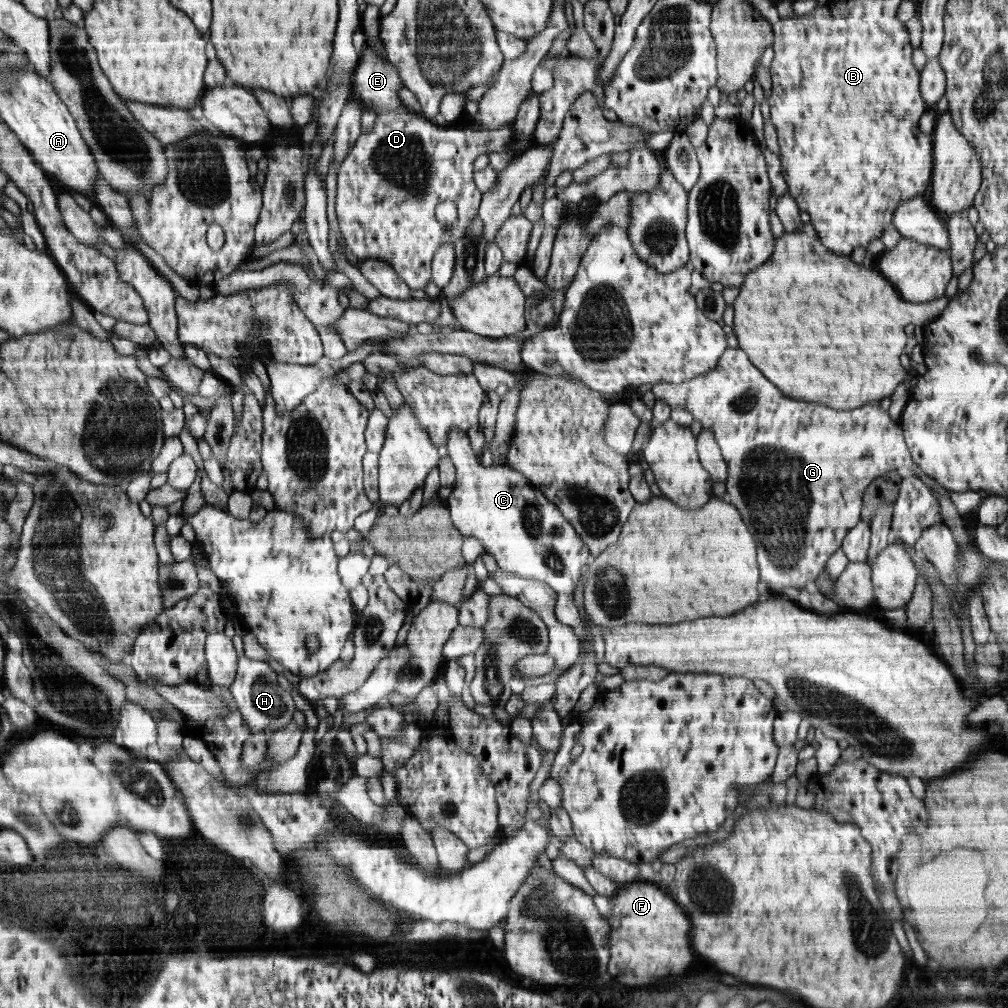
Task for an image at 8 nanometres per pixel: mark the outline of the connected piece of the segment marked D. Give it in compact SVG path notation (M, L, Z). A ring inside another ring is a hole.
M406 106L402 111L378 115L372 132L361 134L338 172L335 209L347 249L360 261L379 258L388 262L411 289L424 289L432 280L434 254L442 245L464 238L481 209L484 194L474 179L474 162L488 152L506 150L515 142L515 135L512 124L496 131L481 132L452 126L442 128L412 110L409 112ZM446 200L455 202L457 208L457 221L451 227L440 224L434 215L436 206Z

